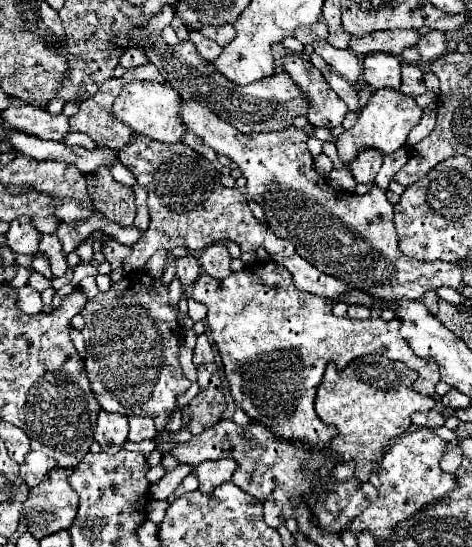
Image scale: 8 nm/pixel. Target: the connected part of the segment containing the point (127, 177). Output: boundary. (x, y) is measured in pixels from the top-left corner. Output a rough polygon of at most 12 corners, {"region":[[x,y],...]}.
{"region":[[121,162],[108,167],[118,182],[131,187],[134,175]]}

